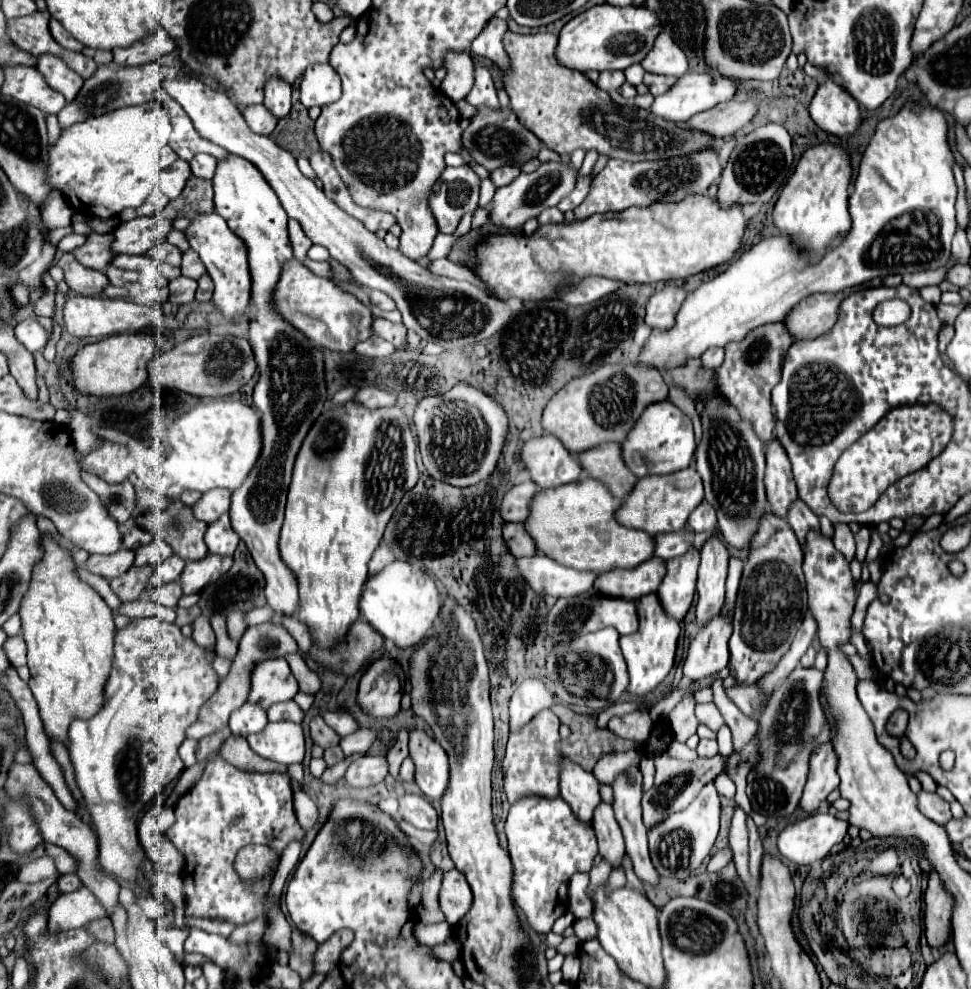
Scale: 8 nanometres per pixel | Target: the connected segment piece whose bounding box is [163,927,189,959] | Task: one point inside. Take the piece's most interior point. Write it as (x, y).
(175, 938)

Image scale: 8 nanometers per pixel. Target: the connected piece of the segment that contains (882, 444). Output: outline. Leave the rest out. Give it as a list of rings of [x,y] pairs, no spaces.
[[[937,403],[903,405],[891,409],[867,435],[851,445],[837,461],[829,497],[841,513],[861,513],[873,506],[880,495],[903,475],[923,469],[937,457],[953,433],[953,417]]]

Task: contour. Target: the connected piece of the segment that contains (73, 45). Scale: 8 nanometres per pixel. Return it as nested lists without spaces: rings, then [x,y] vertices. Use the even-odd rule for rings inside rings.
[[[51,19],[49,31],[51,31],[53,39],[55,39],[63,49],[69,49],[69,51],[81,51],[81,49],[83,49],[83,45],[79,45],[79,41],[75,41],[75,39],[63,29],[63,25],[59,25],[57,19]]]

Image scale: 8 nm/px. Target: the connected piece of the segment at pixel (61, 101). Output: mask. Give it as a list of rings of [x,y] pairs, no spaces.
[[[1,65],[5,81],[1,93],[15,97],[27,105],[41,109],[45,115],[59,113],[65,107],[65,97],[47,85],[47,79],[33,65]]]

